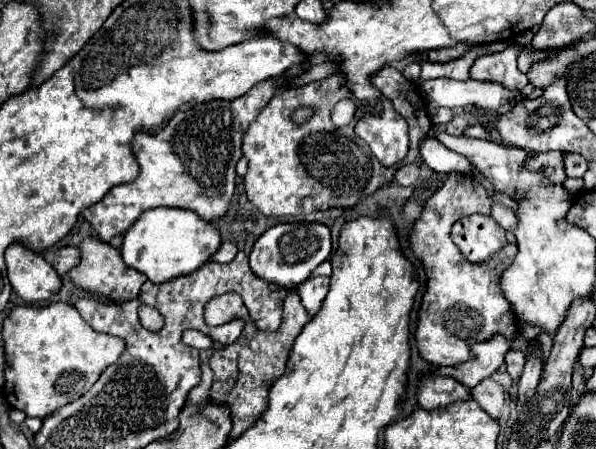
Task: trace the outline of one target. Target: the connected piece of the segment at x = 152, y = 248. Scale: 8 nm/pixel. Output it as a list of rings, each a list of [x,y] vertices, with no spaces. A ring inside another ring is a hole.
[[[153,208],[125,232],[121,258],[127,266],[143,272],[151,282],[167,282],[181,274],[191,274],[203,266],[219,244],[219,230],[213,224],[207,224],[195,212],[181,208]]]

